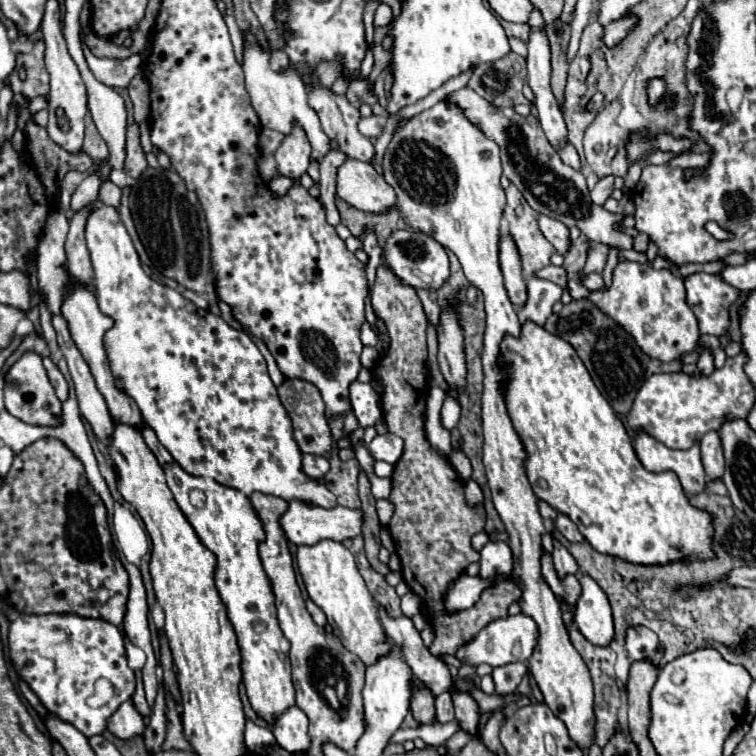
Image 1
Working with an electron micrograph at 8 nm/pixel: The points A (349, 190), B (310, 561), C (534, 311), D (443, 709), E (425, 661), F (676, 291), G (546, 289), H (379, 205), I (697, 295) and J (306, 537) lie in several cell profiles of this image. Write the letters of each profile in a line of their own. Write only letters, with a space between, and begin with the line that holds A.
A H
B
C G
D
E
F
I
J

